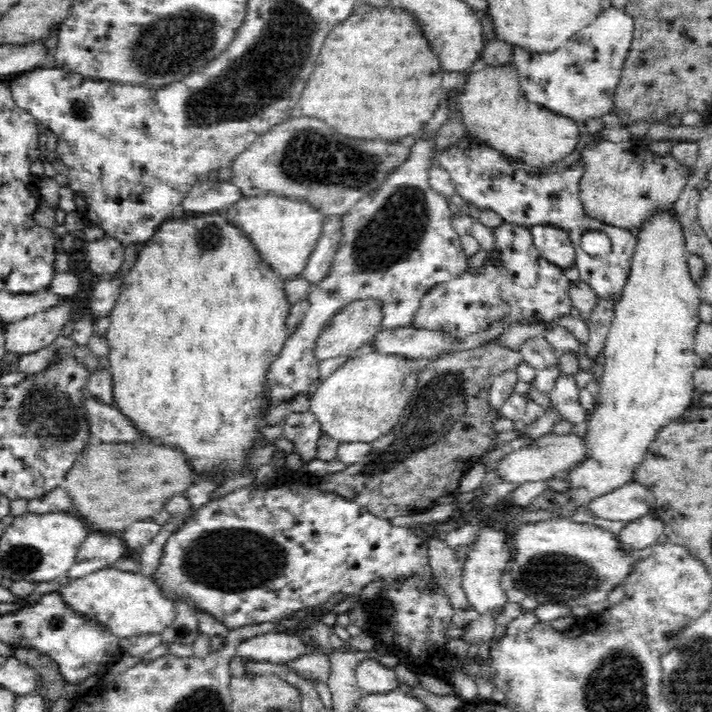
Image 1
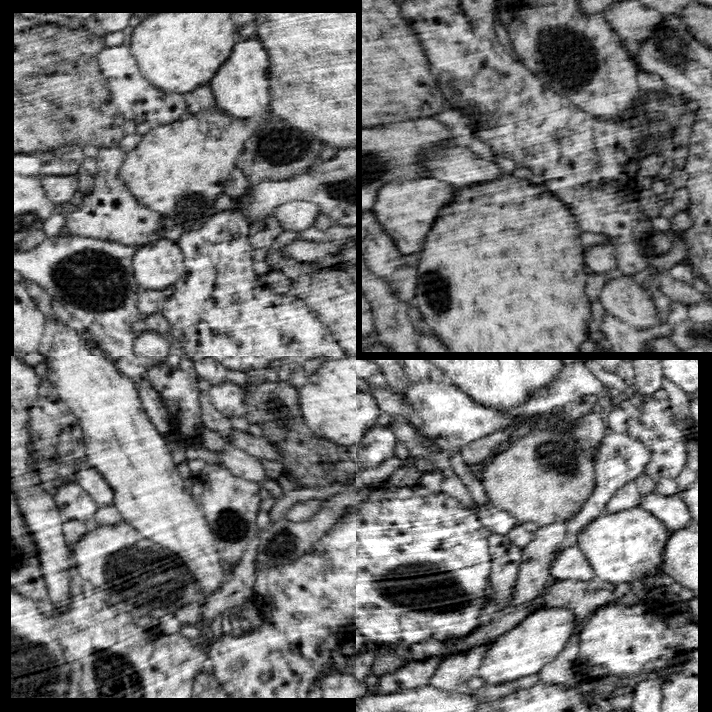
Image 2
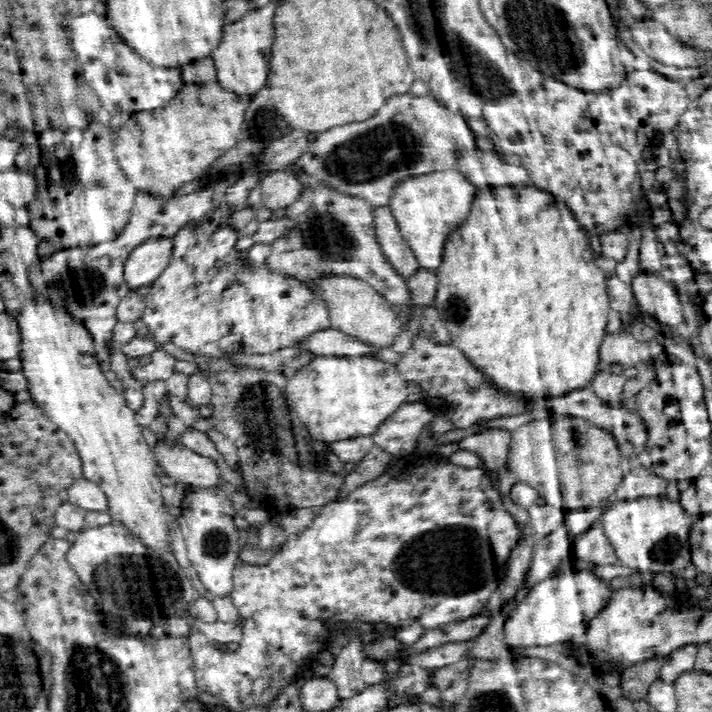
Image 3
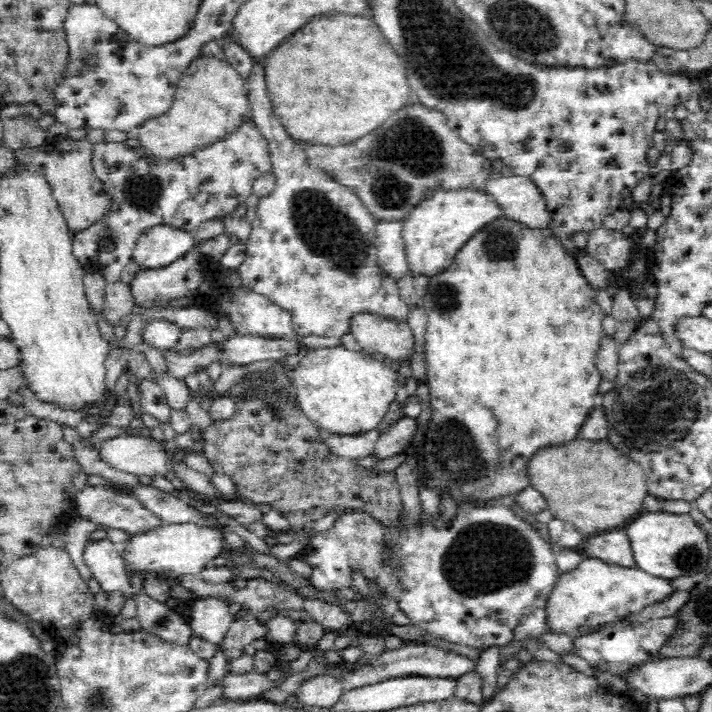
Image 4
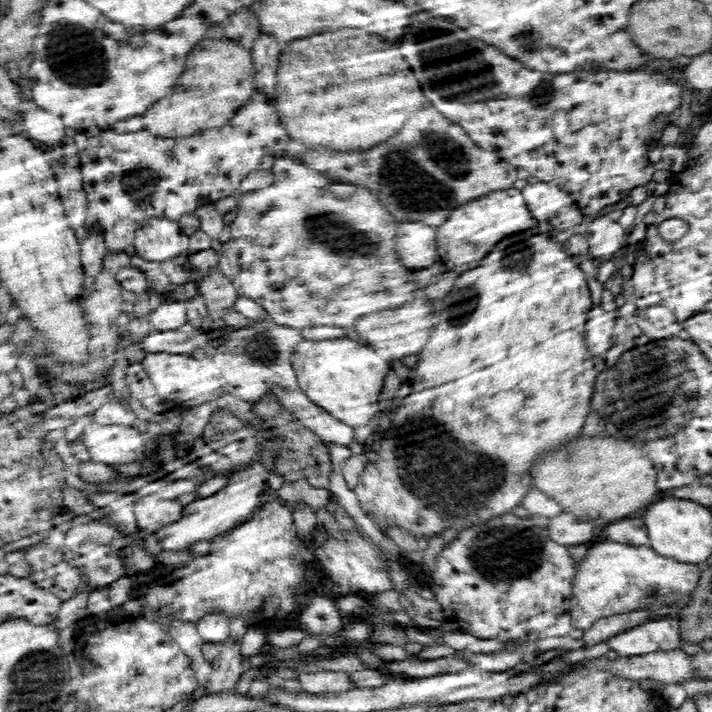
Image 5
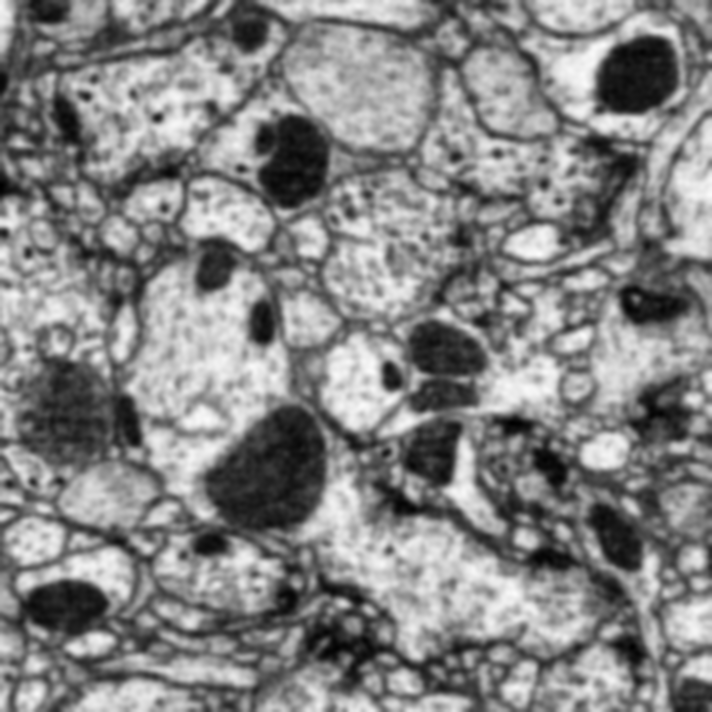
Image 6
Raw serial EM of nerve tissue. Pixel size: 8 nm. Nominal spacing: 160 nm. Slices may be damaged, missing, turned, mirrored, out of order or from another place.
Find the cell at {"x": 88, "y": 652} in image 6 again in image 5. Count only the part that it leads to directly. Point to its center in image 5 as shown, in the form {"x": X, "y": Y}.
{"x": 664, "y": 634}

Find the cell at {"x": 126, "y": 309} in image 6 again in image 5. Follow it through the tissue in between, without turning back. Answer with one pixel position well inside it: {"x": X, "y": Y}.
{"x": 600, "y": 326}

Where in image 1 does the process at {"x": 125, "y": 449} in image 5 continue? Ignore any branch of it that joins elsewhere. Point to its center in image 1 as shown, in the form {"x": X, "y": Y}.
{"x": 553, "y": 453}

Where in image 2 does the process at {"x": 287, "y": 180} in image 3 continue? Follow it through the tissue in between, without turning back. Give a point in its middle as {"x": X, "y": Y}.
{"x": 298, "y": 216}

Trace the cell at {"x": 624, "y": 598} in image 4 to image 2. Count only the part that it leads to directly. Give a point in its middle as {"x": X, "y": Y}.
{"x": 539, "y": 638}

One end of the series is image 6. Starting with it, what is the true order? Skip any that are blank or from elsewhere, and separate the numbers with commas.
6, 5, 4, 1, 3, 2

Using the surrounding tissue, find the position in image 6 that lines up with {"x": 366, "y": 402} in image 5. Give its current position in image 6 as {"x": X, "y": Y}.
{"x": 339, "y": 406}

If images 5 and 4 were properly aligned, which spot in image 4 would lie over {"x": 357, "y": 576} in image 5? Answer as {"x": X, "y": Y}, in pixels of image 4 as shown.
{"x": 348, "y": 579}

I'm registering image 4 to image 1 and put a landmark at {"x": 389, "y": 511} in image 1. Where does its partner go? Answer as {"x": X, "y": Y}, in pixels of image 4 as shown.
{"x": 315, "y": 515}

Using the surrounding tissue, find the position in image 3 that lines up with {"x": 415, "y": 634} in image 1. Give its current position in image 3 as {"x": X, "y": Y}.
{"x": 275, "y": 644}

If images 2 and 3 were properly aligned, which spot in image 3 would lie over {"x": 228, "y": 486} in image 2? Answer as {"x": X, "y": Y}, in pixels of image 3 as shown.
{"x": 211, "y": 501}

